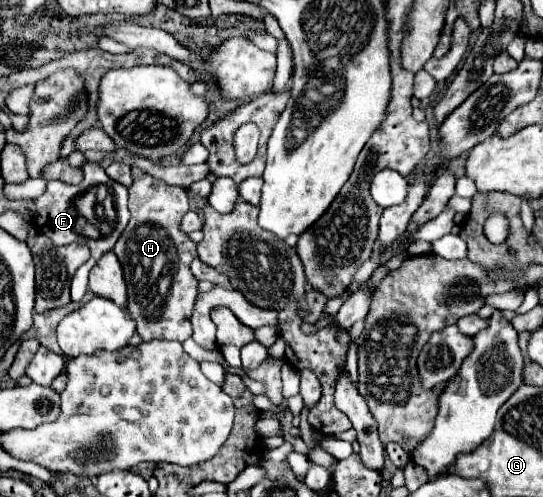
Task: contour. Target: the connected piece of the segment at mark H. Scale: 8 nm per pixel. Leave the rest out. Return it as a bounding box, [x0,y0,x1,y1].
[113,167,199,343]

